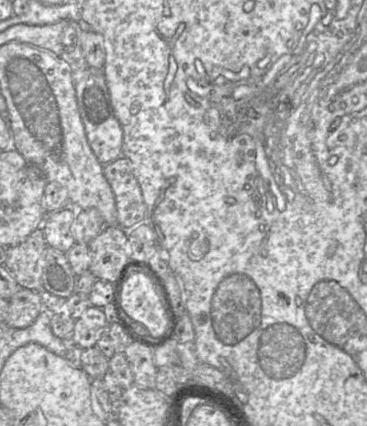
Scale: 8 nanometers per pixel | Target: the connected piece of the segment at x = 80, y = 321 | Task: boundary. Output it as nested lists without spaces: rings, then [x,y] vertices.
[[[90,306],[76,319],[73,337],[78,347],[94,347],[106,331],[107,319],[102,308]]]

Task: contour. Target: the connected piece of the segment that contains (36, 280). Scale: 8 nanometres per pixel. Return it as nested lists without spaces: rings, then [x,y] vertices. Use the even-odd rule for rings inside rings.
[[[40,226],[22,243],[7,248],[4,266],[22,288],[44,291],[38,273],[38,261],[46,248],[45,234]]]

